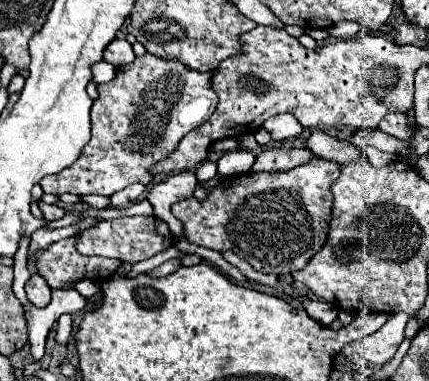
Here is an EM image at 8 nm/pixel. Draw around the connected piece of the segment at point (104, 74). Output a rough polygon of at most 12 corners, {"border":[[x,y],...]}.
{"border":[[107,62],[93,64],[93,82],[115,78],[115,66]]}

